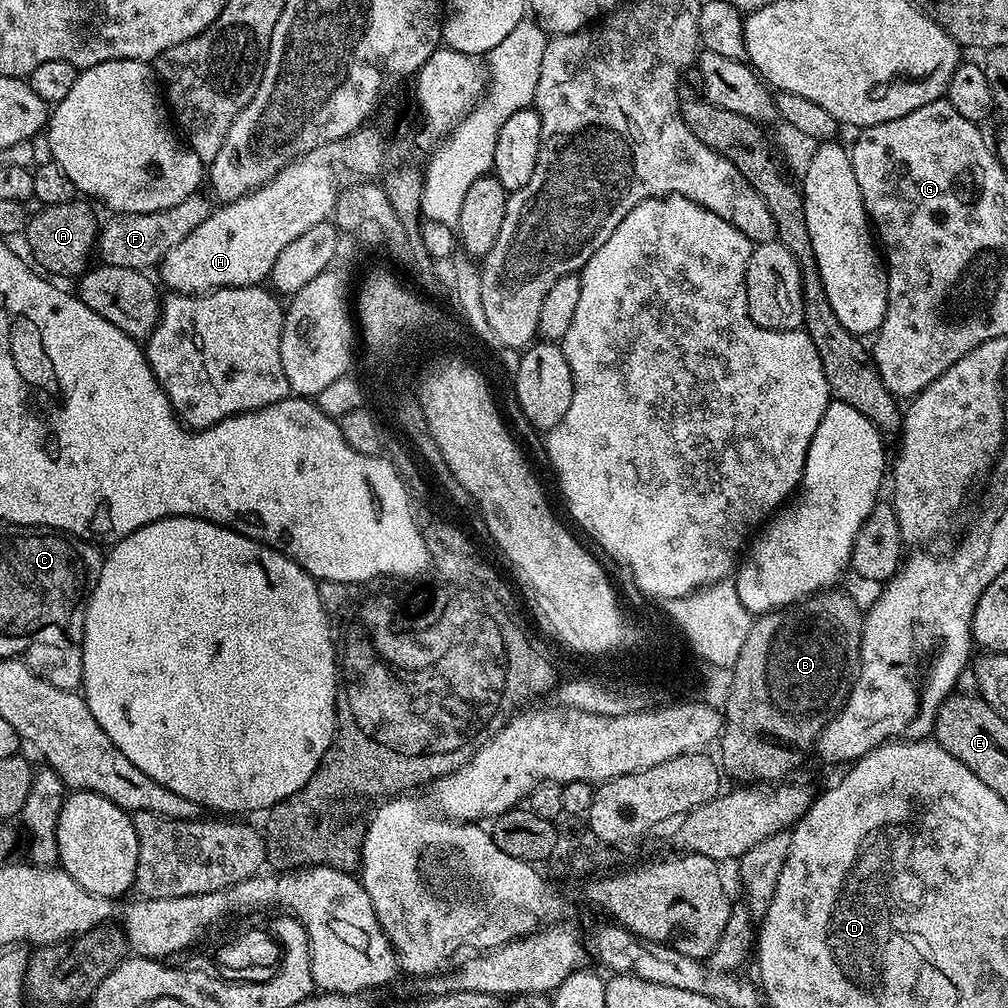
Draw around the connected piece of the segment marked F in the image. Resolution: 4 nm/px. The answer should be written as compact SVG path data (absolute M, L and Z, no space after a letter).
M197 194L190 198L182 198L178 206L170 206L166 210L158 210L150 214L121 212L109 215L109 220L105 219L100 225L98 256L101 257L99 259L103 263L123 268L155 269L160 261L166 258L166 254L170 254L170 250L178 246L178 242L194 234L194 230L198 230L198 226L202 226L202 222L206 222L208 215L214 211L213 205L208 205L209 197L205 196Z

